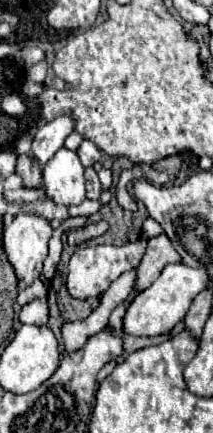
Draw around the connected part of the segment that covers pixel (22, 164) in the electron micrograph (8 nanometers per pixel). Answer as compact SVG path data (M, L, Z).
M20 154L18 156L16 172L22 176L24 186L28 186L28 188L38 188L42 184L42 166L30 154Z

